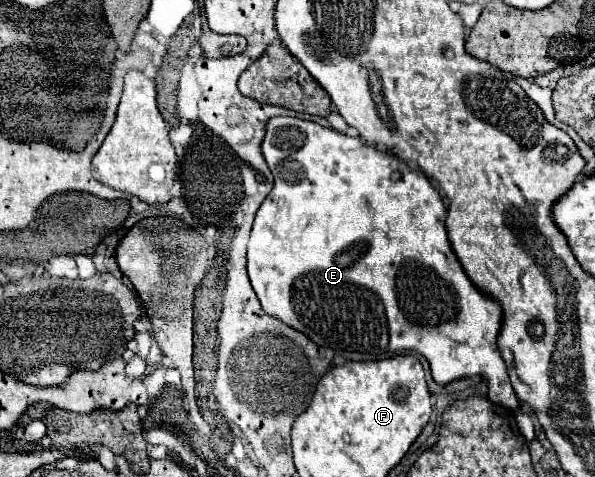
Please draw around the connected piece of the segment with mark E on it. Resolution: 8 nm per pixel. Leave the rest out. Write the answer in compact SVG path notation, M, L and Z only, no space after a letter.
M272 117L266 125L262 153L274 175L274 189L270 191L270 195L264 199L264 203L256 213L252 235L248 241L248 277L262 303L262 309L268 315L294 327L296 331L304 333L316 345L334 349L346 361L376 361L376 359L398 355L402 351L416 351L428 359L432 377L438 385L448 385L464 377L480 375L488 383L488 399L496 405L516 411L520 407L520 401L514 395L514 389L506 373L506 365L496 347L496 339L502 329L502 305L496 299L488 297L484 291L480 291L470 281L464 267L460 265L444 227L444 219L446 219L444 199L440 191L428 181L428 177L422 171L408 169L408 165L402 159L362 143L358 137L348 137L344 133L326 129L314 121L304 121L298 117Z

